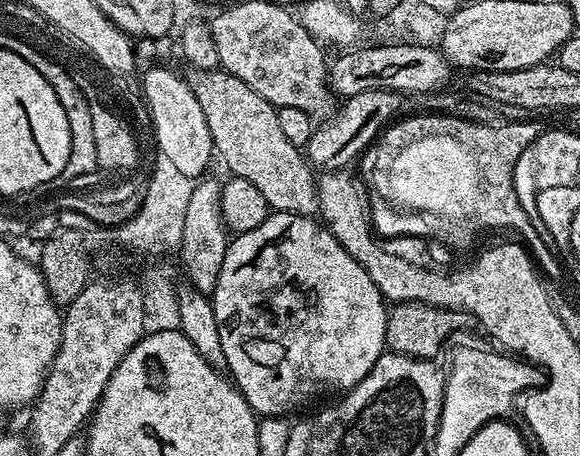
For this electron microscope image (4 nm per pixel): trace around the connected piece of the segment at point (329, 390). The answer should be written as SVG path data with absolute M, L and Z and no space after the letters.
M270 213L259 228L251 228L251 232L236 235L227 248L227 256L223 256L223 268L219 272L219 284L213 289L211 295L215 320L219 324L219 344L223 344L223 356L227 367L228 377L238 392L247 400L254 414L273 418L276 414L285 414L292 406L301 406L320 394L337 394L353 390L375 368L381 354L386 353L385 345L385 316L387 313L387 300L375 288L375 280L351 260L351 256L335 240L335 236L316 217L307 214Z

